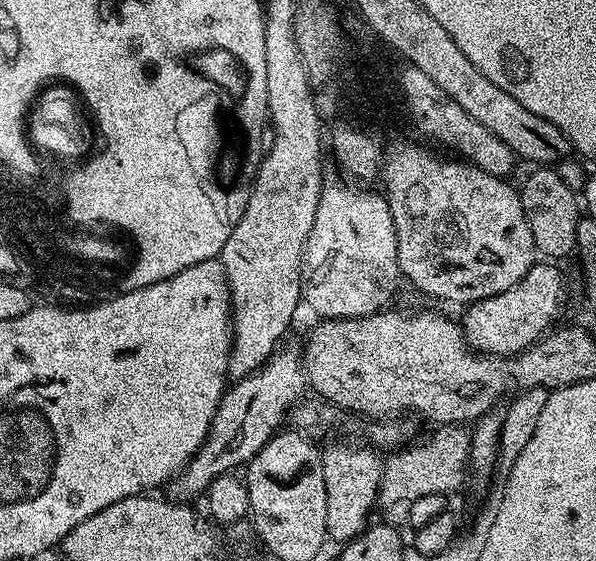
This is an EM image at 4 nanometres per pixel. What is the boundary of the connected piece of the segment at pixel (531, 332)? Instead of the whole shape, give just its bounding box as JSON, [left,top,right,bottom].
[462,261,564,357]

